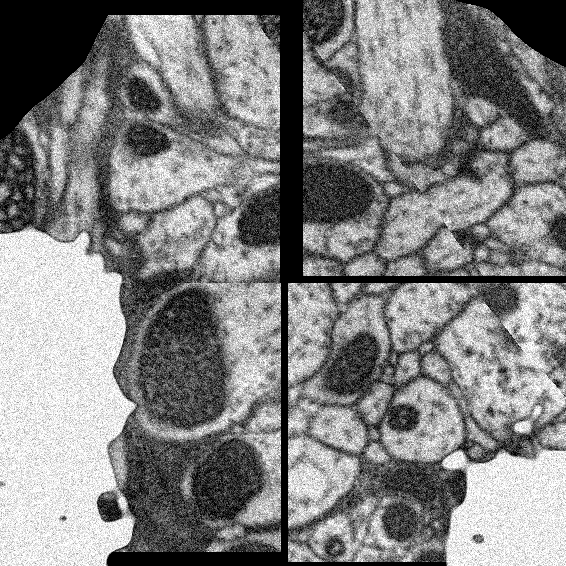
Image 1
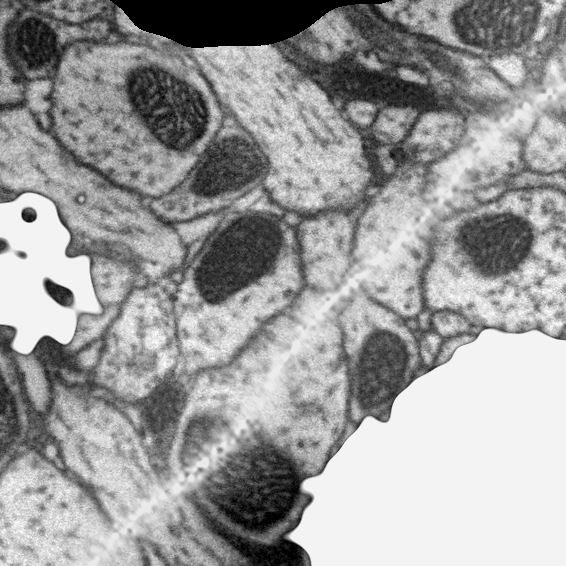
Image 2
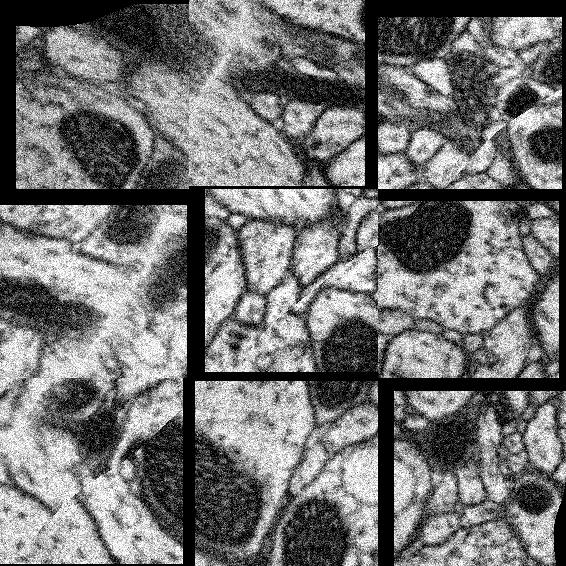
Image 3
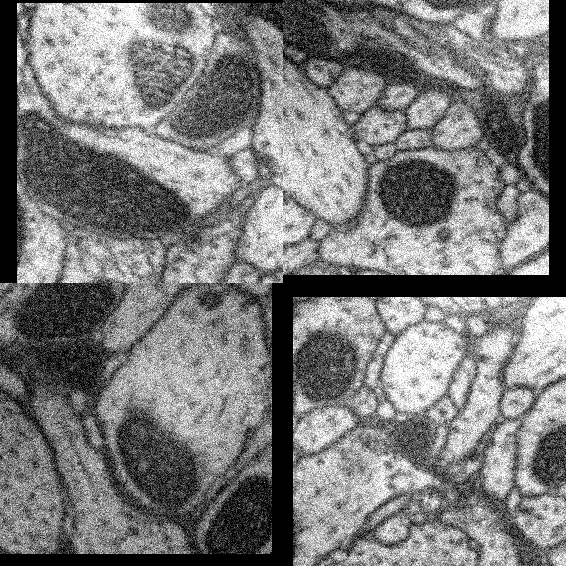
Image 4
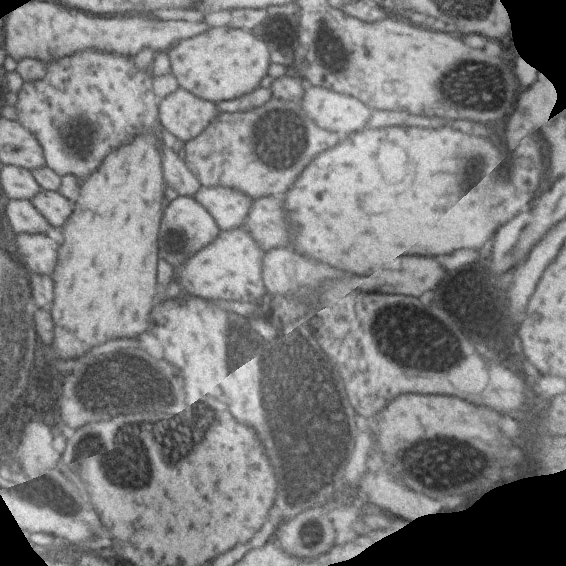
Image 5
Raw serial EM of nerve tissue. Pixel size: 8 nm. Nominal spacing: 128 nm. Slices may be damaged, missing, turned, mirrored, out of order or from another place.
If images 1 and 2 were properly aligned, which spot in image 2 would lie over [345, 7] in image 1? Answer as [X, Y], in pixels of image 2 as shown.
[200, 92]

